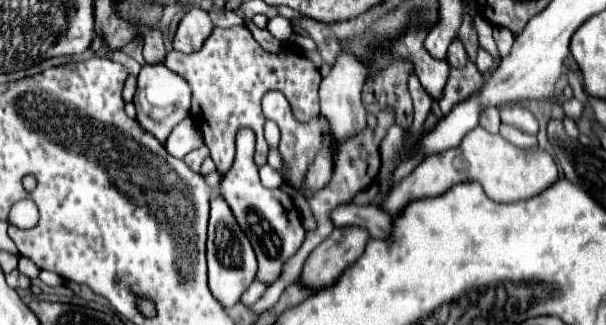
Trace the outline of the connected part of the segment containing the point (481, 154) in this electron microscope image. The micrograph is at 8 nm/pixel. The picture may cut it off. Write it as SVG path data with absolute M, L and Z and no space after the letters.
M479 125L463 137L459 147L429 155L423 163L419 163L419 167L415 167L411 175L407 175L401 183L397 183L389 191L383 209L395 215L413 199L443 195L453 185L465 181L477 181L487 193L487 197L497 203L513 203L539 195L541 191L551 187L557 179L559 179L557 163L545 149L541 149L539 145L531 149L519 149L509 141L505 141L499 133L493 135Z

